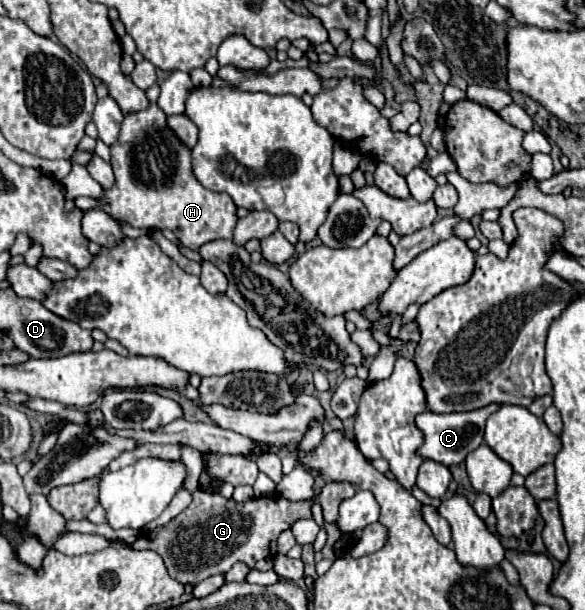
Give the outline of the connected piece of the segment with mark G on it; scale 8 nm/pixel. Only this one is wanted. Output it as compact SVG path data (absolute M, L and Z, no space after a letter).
M147 443L133 451L122 453L110 463L108 469L119 470L146 457L184 461L188 470L183 488L191 492L192 503L176 519L172 519L172 523L150 533L150 541L148 541L150 543L148 549L164 557L170 577L182 585L194 587L216 573L226 573L238 561L244 561L248 567L254 567L254 563L260 559L272 559L276 555L278 535L296 523L296 507L304 507L304 517L306 517L306 501L292 503L284 497L268 495L258 499L254 497L246 503L236 503L232 499L230 501L224 499L218 493L212 495L210 491L200 488L198 479L204 466L202 453L186 445L180 447L180 445Z

